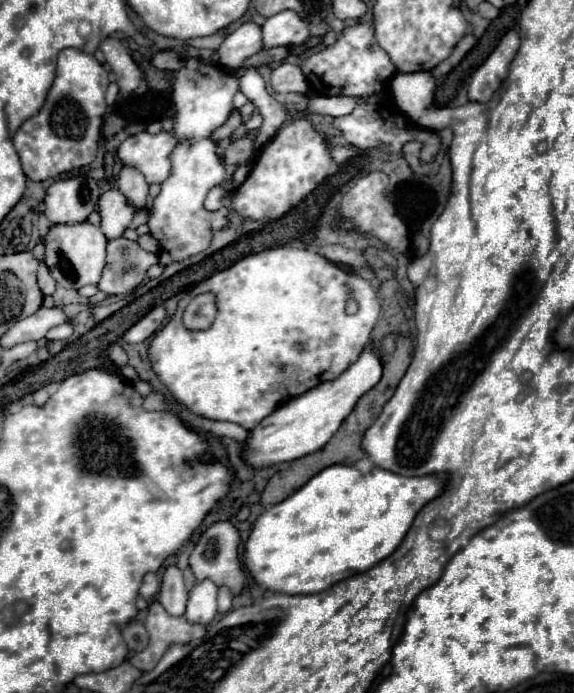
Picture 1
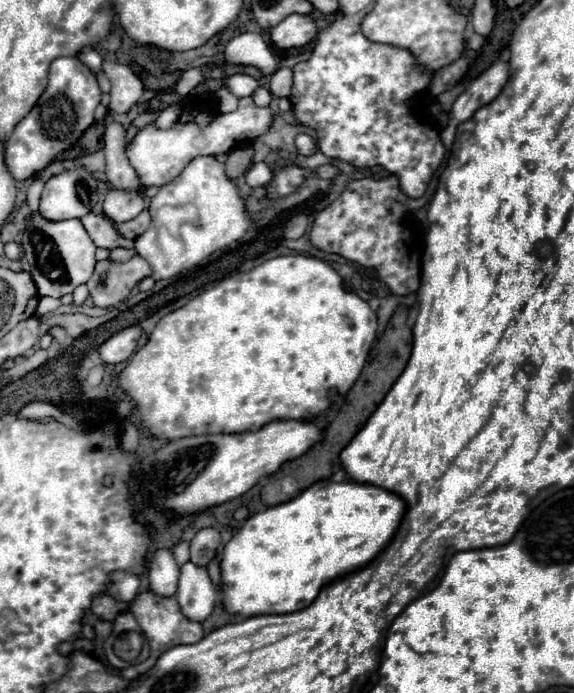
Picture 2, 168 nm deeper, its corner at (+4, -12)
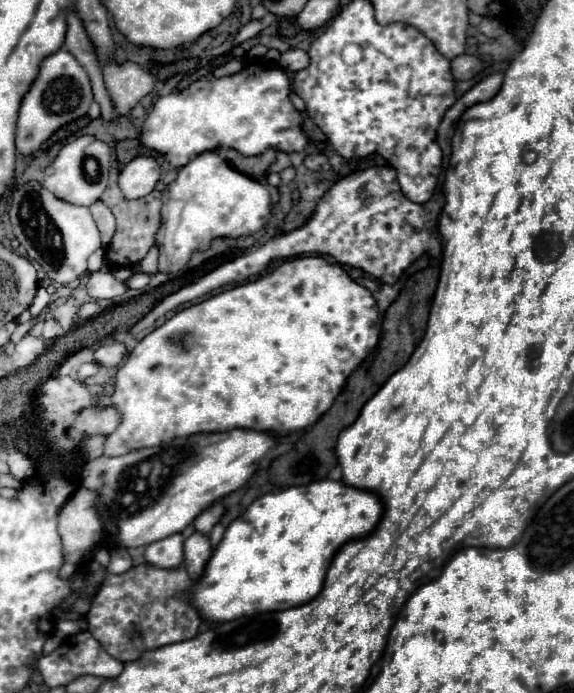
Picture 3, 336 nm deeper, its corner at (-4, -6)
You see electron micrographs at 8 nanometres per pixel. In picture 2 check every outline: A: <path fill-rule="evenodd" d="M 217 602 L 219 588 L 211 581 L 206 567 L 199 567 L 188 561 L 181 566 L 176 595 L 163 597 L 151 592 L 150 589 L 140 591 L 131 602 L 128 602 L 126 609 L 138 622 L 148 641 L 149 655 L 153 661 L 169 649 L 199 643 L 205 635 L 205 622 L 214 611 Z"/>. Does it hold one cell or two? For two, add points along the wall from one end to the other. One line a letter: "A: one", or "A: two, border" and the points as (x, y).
A: two, border (176, 595), (175, 598), (179, 610), (189, 619), (204, 624)

